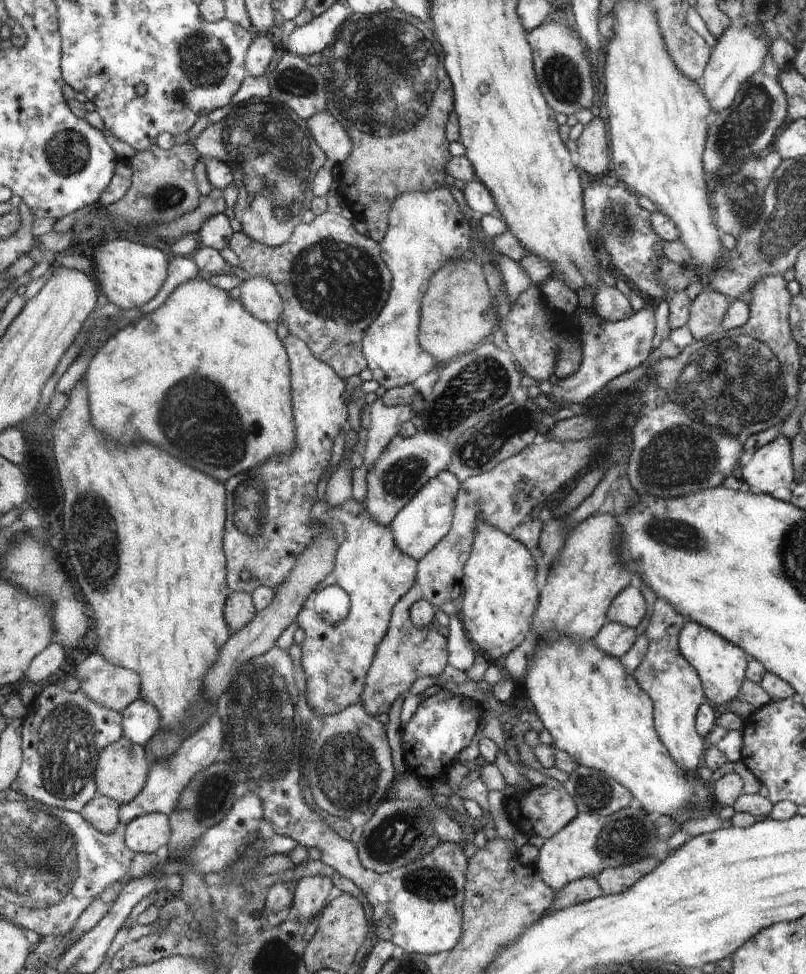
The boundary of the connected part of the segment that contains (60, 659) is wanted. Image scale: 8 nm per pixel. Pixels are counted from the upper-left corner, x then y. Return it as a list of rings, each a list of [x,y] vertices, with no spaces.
[[[57,641],[42,652],[33,662],[28,670],[27,676],[32,684],[44,682],[48,678],[52,678],[56,672],[69,668],[69,656],[66,646]]]

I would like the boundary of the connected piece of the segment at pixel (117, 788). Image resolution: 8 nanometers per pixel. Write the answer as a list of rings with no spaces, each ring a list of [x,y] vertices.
[[[124,737],[120,742],[108,746],[103,751],[96,772],[99,795],[105,795],[122,805],[132,803],[147,788],[151,776],[151,764],[148,764],[146,748]]]

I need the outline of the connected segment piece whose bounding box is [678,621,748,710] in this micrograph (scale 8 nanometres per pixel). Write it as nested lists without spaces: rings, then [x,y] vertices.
[[[688,621],[687,626],[682,628],[682,632],[680,632],[678,649],[682,657],[696,670],[704,692],[706,692],[706,701],[710,702],[715,710],[719,706],[738,698],[744,683],[746,662],[748,662],[748,656],[742,648],[724,640],[711,629],[704,628],[703,625],[696,624],[696,622]]]

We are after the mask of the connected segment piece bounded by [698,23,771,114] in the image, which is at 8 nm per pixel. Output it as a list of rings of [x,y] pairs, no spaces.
[[[749,23],[742,28],[732,27],[726,31],[720,40],[716,40],[716,46],[711,50],[710,63],[698,84],[704,92],[704,96],[712,104],[713,112],[718,114],[720,110],[730,106],[738,94],[738,90],[742,87],[742,82],[748,80],[764,64],[771,44],[762,38],[762,34],[764,34],[762,28],[763,26],[758,23]]]

